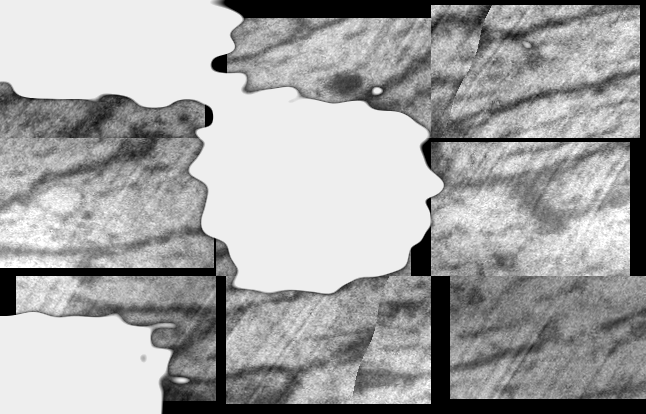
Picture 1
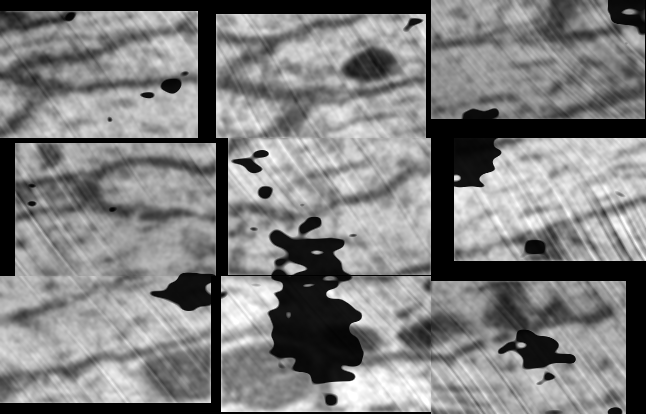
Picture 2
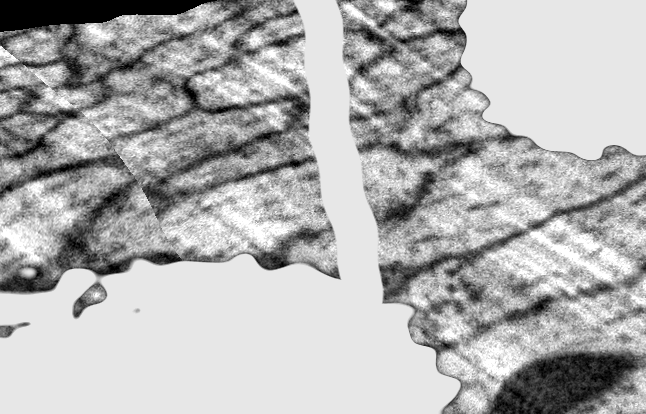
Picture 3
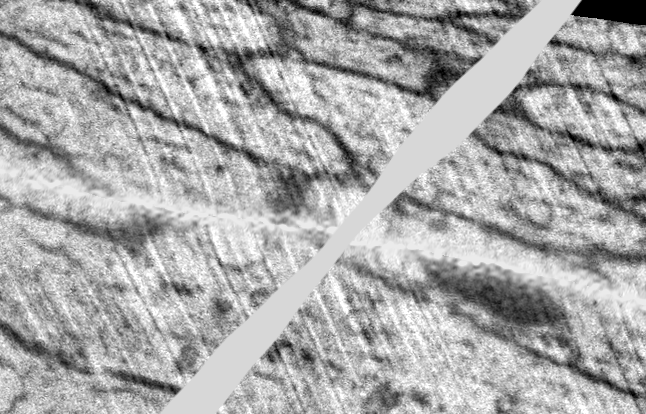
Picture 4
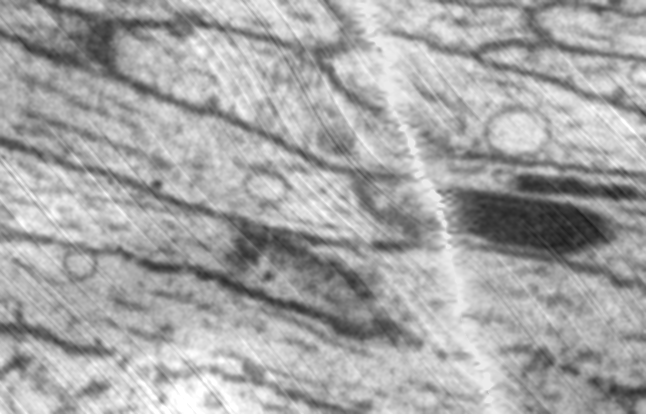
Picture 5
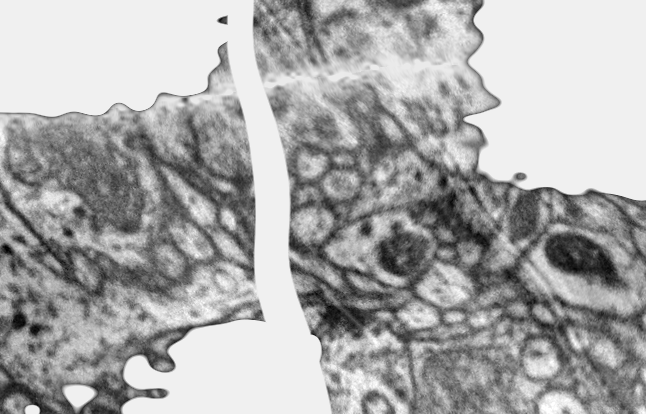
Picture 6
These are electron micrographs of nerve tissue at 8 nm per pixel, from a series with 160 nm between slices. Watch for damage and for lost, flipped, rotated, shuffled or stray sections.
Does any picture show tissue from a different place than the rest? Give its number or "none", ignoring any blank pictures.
6

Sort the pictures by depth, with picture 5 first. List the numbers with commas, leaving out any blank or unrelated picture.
5, 4, 1, 2, 3

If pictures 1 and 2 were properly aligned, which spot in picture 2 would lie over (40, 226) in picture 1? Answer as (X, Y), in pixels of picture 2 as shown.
(90, 201)

